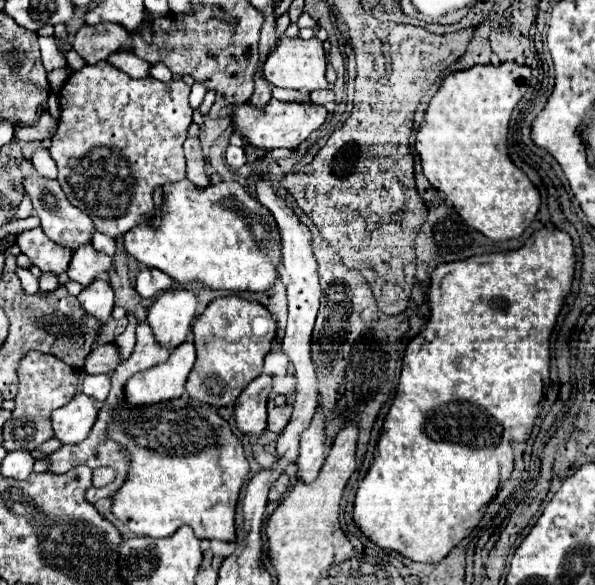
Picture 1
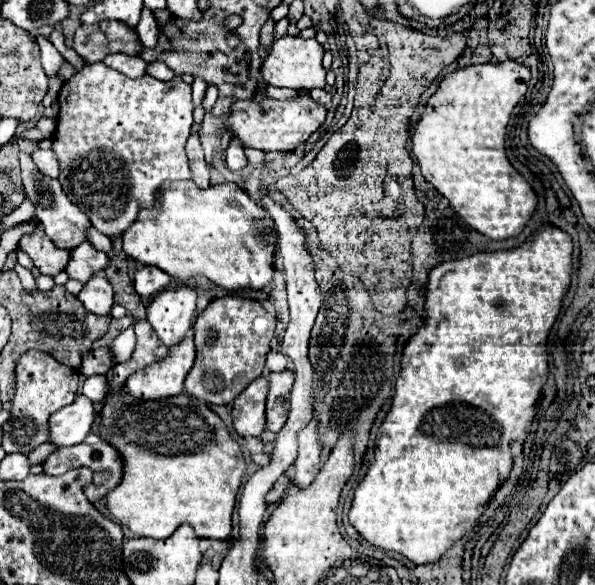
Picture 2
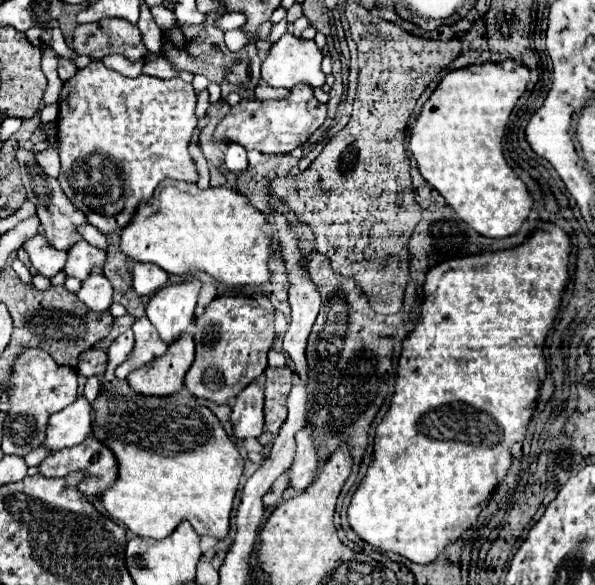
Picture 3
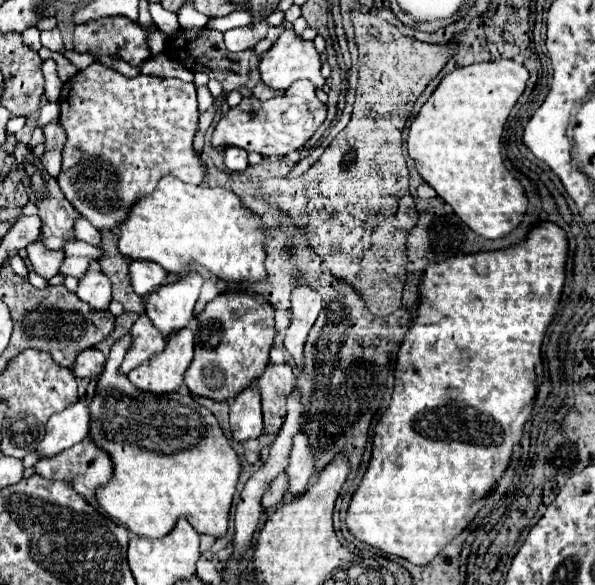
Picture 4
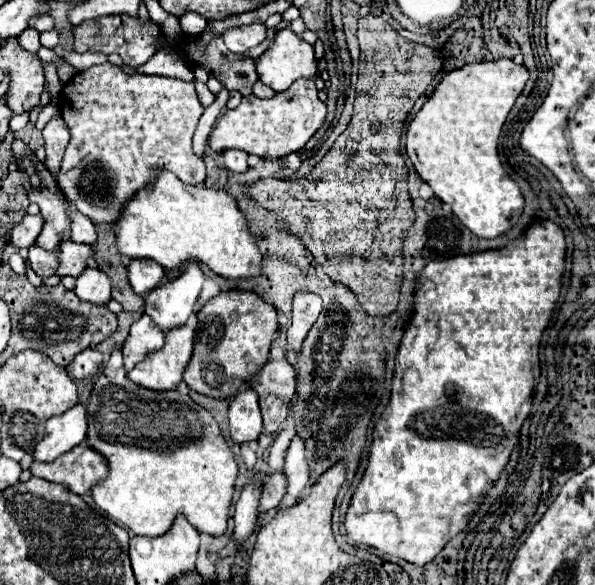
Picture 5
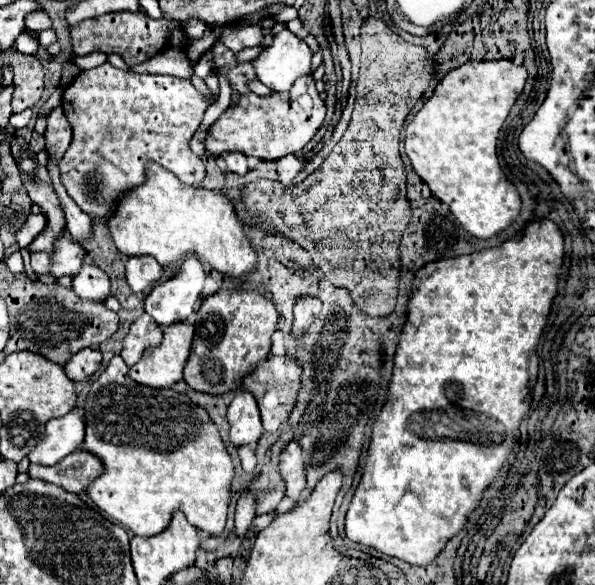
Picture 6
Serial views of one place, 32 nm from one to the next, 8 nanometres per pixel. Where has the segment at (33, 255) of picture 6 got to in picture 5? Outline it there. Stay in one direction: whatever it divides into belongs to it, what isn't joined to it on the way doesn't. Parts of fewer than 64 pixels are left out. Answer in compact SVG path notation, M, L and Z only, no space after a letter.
M32 246L28 248L28 260L30 260L30 268L42 276L42 278L48 278L48 276L54 276L56 274L56 264L58 264L58 252L48 252L40 246Z

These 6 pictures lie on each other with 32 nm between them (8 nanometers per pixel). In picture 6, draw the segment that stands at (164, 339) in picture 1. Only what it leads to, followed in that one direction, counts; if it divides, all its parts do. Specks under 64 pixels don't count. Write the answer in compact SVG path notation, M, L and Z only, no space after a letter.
M186 258L178 274L158 284L144 300L146 312L156 320L160 328L184 322L194 312L194 304L200 298L204 286L204 266L198 258Z

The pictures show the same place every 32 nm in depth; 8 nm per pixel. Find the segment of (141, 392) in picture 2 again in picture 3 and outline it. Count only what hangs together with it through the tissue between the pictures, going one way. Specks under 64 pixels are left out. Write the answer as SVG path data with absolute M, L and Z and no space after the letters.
M184 334L180 340L168 346L166 354L152 364L142 366L128 376L130 388L140 396L170 396L182 390L184 376L194 362L192 334Z

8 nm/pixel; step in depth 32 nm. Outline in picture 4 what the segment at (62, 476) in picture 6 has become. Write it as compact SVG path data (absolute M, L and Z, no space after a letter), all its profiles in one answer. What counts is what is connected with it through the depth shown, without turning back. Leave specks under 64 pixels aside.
M88 440L88 444L80 442L48 460L40 460L34 468L36 474L44 478L74 482L74 490L90 498L108 484L112 476L112 458L108 458L98 444Z

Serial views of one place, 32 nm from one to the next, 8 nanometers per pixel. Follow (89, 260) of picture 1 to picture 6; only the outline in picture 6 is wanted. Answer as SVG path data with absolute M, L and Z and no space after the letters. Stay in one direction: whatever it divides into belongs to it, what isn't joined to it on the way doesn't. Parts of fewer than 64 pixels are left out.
M60 238L54 248L54 264L52 264L52 276L76 276L80 270L80 264L86 260L86 250L78 244L72 242L70 238Z

